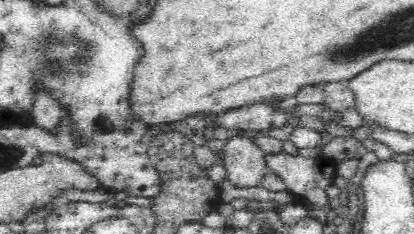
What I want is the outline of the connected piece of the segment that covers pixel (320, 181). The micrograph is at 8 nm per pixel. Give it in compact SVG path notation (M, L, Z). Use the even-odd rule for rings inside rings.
M288 153L266 154L266 166L284 180L287 190L304 197L312 205L326 205L326 188L333 185L337 176L337 161L331 158L294 157Z

